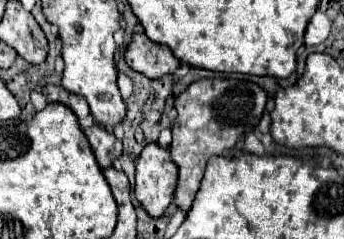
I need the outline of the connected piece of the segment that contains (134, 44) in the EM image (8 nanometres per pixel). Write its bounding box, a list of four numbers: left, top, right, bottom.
[127,34,179,78]

